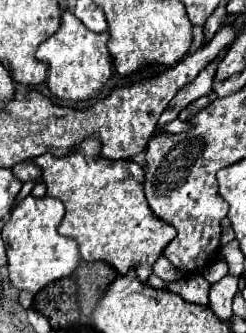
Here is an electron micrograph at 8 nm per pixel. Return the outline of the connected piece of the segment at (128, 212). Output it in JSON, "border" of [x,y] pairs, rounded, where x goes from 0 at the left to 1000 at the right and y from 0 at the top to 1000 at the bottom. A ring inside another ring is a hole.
{"border":[[[337,417],[289,465],[167,465],[134,489],[167,502],[191,586],[256,604],[264,658],[240,700],[321,730],[329,772],[346,784],[435,784],[492,826],[549,808],[598,844],[630,778],[711,712],[711,688],[614,646],[581,586],[581,502],[549,483],[419,477],[402,441],[402,417]]]}

